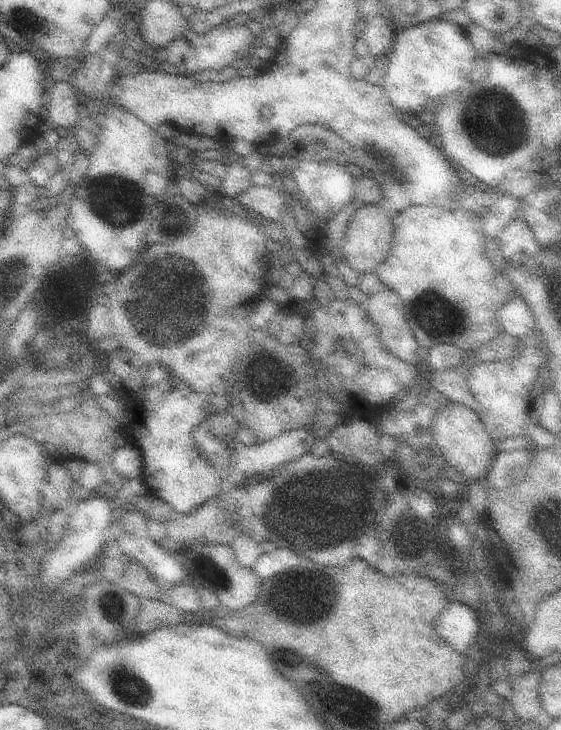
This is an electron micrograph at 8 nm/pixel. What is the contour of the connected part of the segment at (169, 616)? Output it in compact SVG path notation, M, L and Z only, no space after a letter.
M167 600L141 602L141 610L137 618L139 634L149 634L159 626L165 628L169 624L179 624L179 622L181 622L181 612Z

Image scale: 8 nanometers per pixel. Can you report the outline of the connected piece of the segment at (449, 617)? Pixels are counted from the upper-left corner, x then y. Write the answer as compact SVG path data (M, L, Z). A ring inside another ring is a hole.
M449 602L435 620L435 632L463 656L471 644L479 642L477 634L481 632L481 620L467 604Z

